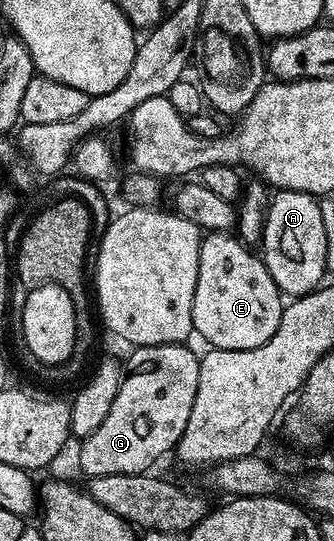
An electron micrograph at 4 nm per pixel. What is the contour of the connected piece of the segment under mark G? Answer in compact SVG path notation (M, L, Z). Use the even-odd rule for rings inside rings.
M184 343L170 345L154 345L138 347L126 362L124 380L118 389L118 397L114 397L114 405L110 405L110 413L106 413L106 421L94 429L80 446L80 467L85 476L109 475L110 473L151 472L152 467L164 454L171 452L182 433L186 429L186 421L190 421L190 409L194 409L194 396L198 393L198 369L200 355L192 352Z

